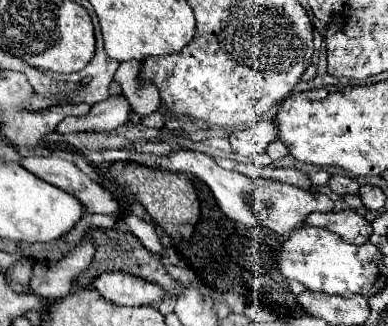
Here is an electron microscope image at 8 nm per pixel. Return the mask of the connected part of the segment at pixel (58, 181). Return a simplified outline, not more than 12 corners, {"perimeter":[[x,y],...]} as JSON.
{"perimeter":[[25,157],[21,167],[77,197],[85,211],[119,205],[71,161]]}

